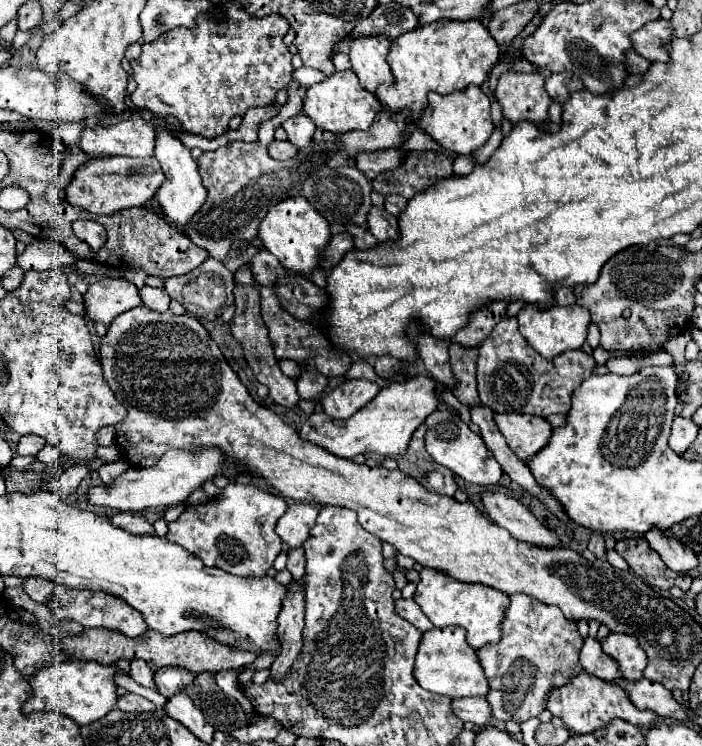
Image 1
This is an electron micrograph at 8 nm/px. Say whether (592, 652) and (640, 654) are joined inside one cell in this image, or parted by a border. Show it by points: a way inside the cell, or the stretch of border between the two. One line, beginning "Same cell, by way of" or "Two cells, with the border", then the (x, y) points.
Two cells, with the border (601, 642), (604, 653), (615, 658), (619, 668), (626, 675), (626, 679)

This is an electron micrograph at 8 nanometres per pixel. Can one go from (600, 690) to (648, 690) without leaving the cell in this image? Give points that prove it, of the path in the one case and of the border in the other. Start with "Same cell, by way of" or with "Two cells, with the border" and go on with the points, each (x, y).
Two cells, with the border (614, 682), (616, 685), (621, 685), (625, 692), (628, 692), (632, 703), (638, 709), (653, 711), (658, 717)

